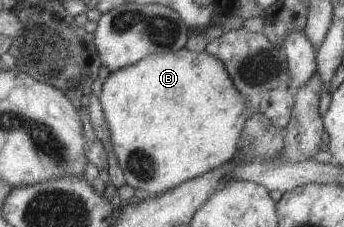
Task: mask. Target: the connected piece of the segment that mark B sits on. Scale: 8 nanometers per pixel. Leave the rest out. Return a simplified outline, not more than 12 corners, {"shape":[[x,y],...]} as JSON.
{"shape":[[186,47],[110,72],[98,99],[126,185],[229,162],[247,116]]}

